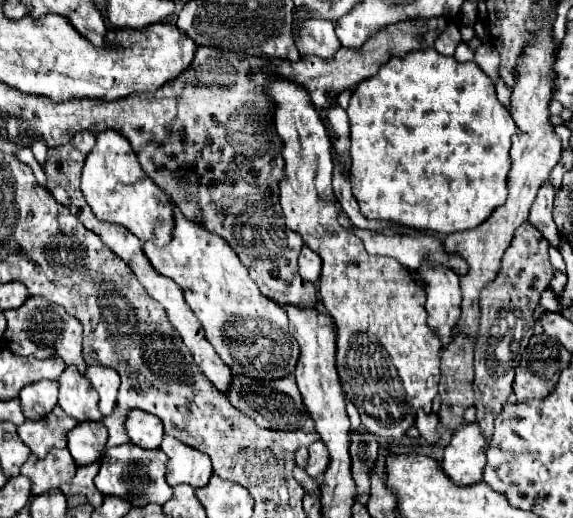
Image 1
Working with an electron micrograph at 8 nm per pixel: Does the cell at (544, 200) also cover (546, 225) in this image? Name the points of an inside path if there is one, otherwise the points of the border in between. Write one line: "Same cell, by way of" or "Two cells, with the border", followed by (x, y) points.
Same cell, by way of (545, 219)

